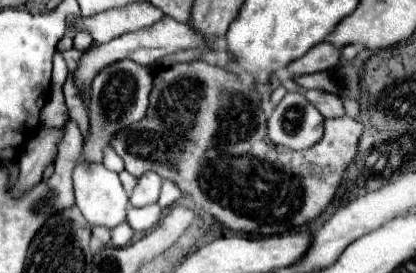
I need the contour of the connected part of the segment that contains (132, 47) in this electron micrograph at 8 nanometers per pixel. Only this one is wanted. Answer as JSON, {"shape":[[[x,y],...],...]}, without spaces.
{"shape":[[[164,16],[158,24],[152,24],[150,28],[140,28],[140,30],[136,30],[136,32],[122,34],[122,36],[118,36],[118,38],[106,42],[106,44],[98,44],[98,46],[88,48],[88,50],[82,54],[82,58],[80,58],[78,66],[76,66],[76,70],[72,72],[74,86],[78,88],[78,94],[80,94],[80,98],[84,100],[84,94],[86,94],[84,90],[90,88],[94,76],[96,76],[102,68],[106,68],[108,64],[114,64],[114,62],[118,62],[118,60],[134,60],[136,64],[150,66],[150,64],[154,64],[158,58],[162,58],[162,56],[166,56],[166,54],[172,54],[172,52],[178,52],[178,50],[188,50],[188,48],[198,48],[198,46],[202,46],[202,38],[190,28],[188,22],[180,24],[180,22],[172,20],[170,16]]]}

